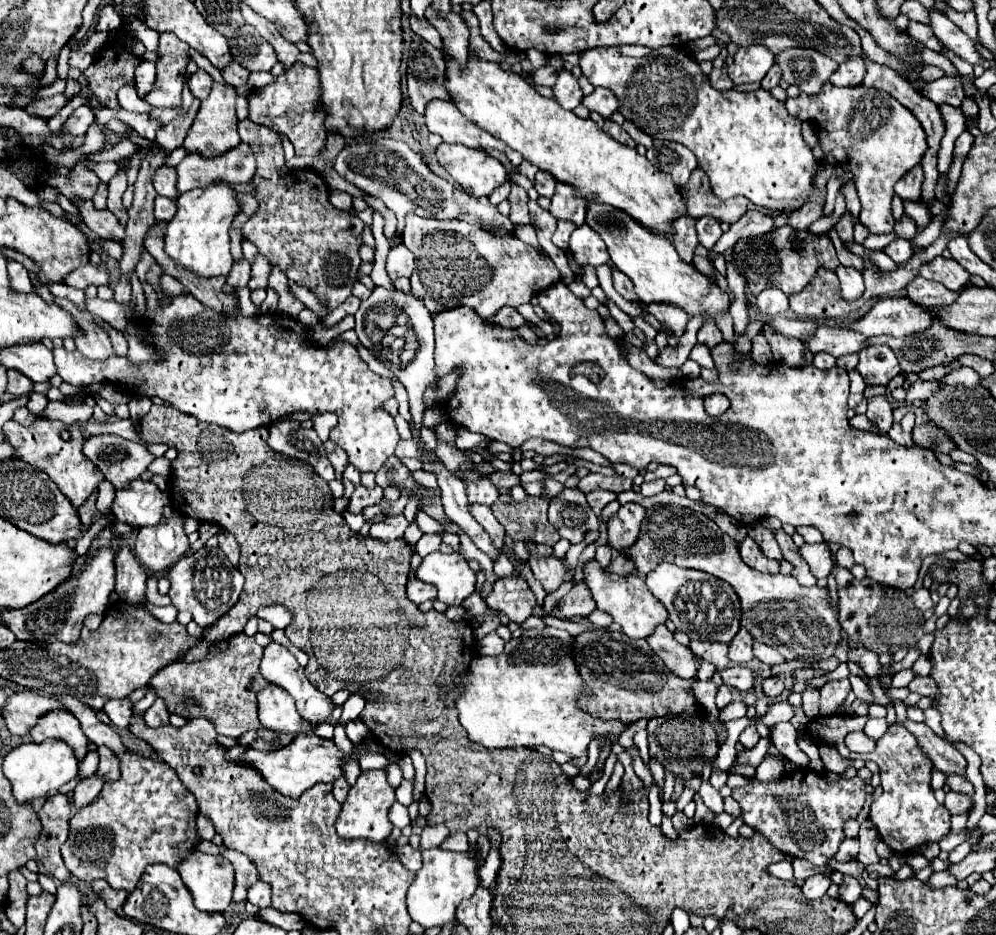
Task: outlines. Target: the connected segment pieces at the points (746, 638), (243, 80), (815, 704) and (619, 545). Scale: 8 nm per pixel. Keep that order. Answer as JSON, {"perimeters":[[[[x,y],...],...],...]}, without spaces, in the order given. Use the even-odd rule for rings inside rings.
{"perimeters":[[[[741,628],[729,644],[729,660],[731,664],[747,664],[751,658],[751,634],[747,634],[747,630]]],[[[235,60],[229,62],[227,68],[221,70],[221,76],[225,78],[227,84],[231,86],[245,86],[249,80],[249,70],[243,70],[243,66],[239,66]]],[[[806,687],[802,693],[802,708],[810,720],[822,716],[819,709],[820,693],[812,687]]],[[[623,504],[619,512],[609,520],[609,546],[613,550],[625,550],[625,546],[633,546],[639,534],[641,520],[645,516],[645,508],[639,504]]]]}

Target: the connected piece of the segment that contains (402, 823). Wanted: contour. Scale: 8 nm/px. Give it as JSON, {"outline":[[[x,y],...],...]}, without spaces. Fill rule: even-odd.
{"outline":[[[395,802],[395,804],[391,806],[391,810],[389,810],[389,820],[393,822],[393,826],[397,826],[397,828],[405,828],[405,826],[411,822],[409,812],[407,812],[407,806]]]}

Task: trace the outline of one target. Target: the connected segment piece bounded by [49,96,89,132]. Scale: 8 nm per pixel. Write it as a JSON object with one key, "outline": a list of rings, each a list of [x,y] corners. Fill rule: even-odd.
{"outline":[[[75,96],[71,102],[66,104],[55,116],[49,119],[49,128],[52,132],[58,132],[63,123],[81,105],[89,104],[89,99]]]}

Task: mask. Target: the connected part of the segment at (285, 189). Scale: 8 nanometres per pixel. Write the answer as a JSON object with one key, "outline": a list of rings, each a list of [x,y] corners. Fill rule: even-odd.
{"outline":[[[251,120],[239,122],[239,132],[241,140],[253,148],[257,158],[257,170],[251,184],[259,202],[257,212],[241,228],[243,236],[259,248],[259,254],[263,254],[271,266],[283,270],[291,282],[301,284],[311,292],[325,292],[321,304],[329,310],[337,308],[351,296],[351,288],[357,280],[357,268],[362,262],[359,248],[363,242],[363,222],[353,214],[337,210],[329,202],[329,188],[315,170],[303,168],[287,174],[279,172],[279,166],[285,164],[285,156],[277,132]]]}

